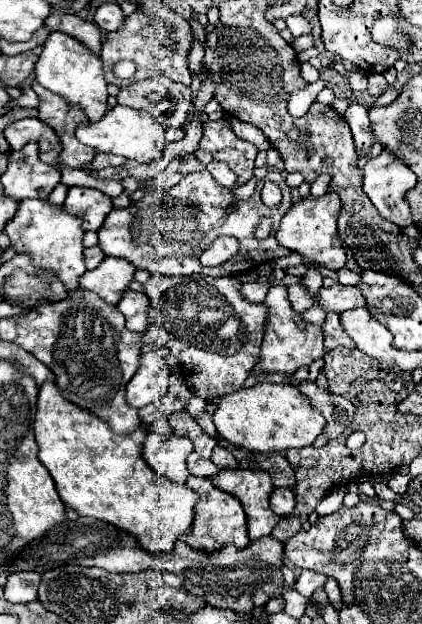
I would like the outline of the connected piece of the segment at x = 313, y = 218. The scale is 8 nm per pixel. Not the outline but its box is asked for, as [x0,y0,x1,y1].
[276,193,346,271]

